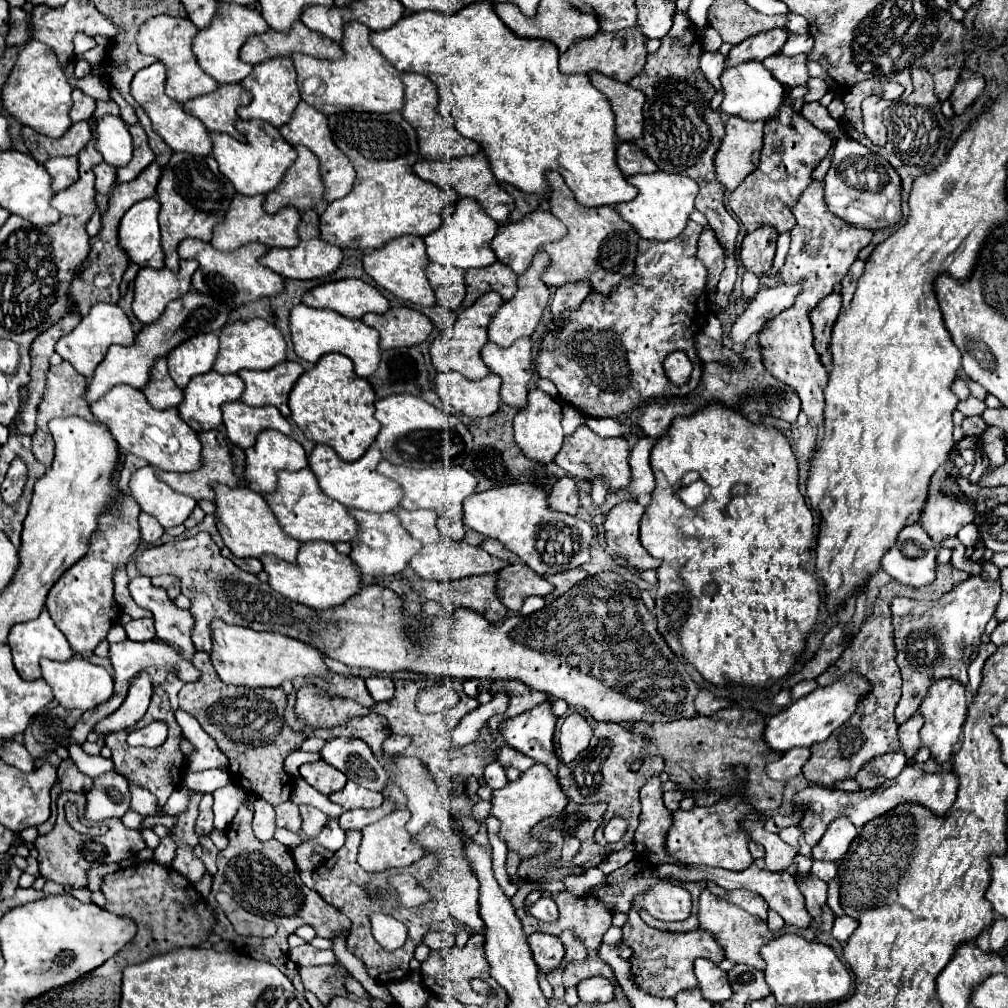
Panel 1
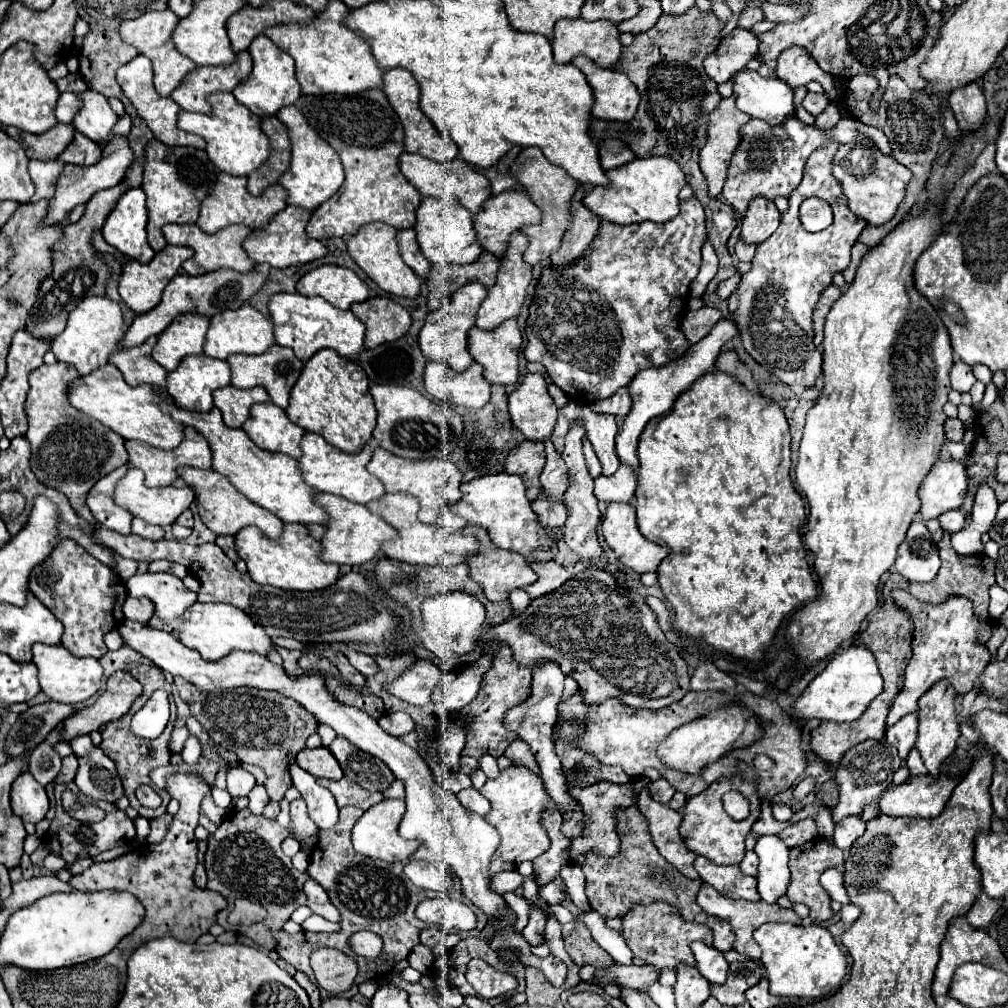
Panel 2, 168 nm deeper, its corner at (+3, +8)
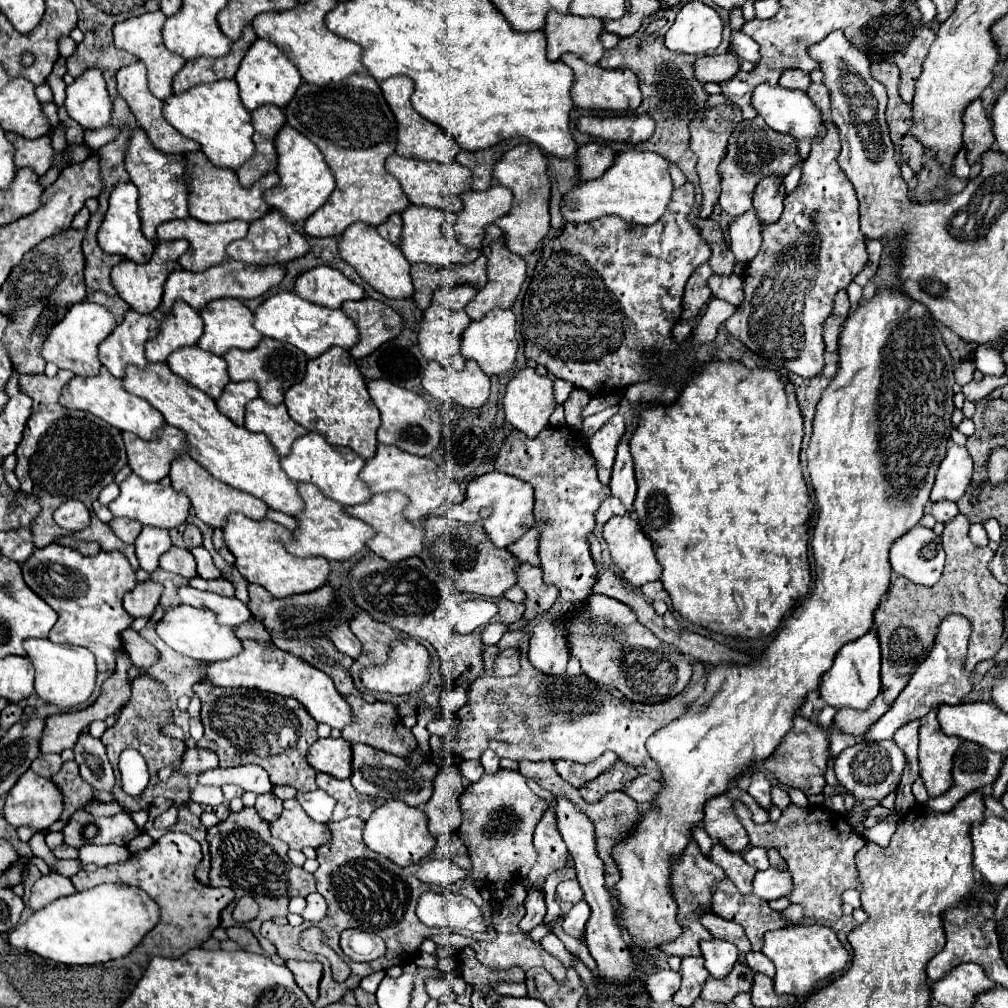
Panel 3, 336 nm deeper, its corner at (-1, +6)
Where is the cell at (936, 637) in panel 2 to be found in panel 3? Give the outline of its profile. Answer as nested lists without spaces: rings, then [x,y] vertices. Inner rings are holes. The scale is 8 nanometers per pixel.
[[[951,614],[947,616],[945,622],[939,626],[939,634],[935,638],[935,646],[921,662],[909,680],[909,684],[903,688],[903,692],[897,696],[893,706],[861,736],[861,740],[869,742],[879,742],[879,740],[889,740],[893,738],[895,730],[905,726],[911,720],[923,718],[929,710],[937,708],[939,704],[959,704],[973,688],[973,672],[963,670],[963,662],[967,656],[967,642],[969,642],[971,626],[963,616]]]

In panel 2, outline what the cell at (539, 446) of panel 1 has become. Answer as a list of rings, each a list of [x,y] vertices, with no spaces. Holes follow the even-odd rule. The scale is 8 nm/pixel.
[[[527,374],[509,394],[509,414],[515,428],[533,442],[551,438],[557,422],[557,406],[539,374]]]

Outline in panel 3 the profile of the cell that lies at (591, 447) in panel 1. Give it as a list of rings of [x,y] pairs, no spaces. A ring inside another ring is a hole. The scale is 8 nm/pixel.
[[[621,414],[609,418],[593,436],[591,436],[591,454],[597,460],[597,474],[601,484],[609,484],[615,450],[625,436],[625,420]]]

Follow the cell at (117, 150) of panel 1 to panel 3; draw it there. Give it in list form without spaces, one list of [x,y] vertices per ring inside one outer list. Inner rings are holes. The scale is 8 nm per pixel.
[[[89,68],[67,86],[65,108],[83,128],[101,128],[111,120],[111,100],[99,68]]]

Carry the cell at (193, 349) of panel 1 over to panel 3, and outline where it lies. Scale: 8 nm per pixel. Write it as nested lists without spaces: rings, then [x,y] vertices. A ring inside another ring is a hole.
[[[177,300],[159,326],[159,334],[145,344],[145,356],[149,362],[165,362],[171,352],[183,346],[197,344],[203,334],[203,320],[183,300]]]

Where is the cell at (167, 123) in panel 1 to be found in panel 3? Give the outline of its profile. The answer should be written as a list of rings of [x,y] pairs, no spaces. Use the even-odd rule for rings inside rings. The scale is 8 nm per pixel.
[[[135,62],[135,64],[131,64],[131,66],[121,68],[121,70],[117,72],[117,76],[115,76],[115,78],[117,78],[117,90],[119,90],[119,94],[121,94],[123,100],[129,104],[129,108],[131,108],[131,112],[135,114],[139,126],[147,132],[147,138],[151,140],[151,144],[153,144],[159,152],[165,152],[165,154],[195,152],[195,150],[199,148],[199,144],[195,144],[193,140],[181,136],[169,122],[163,120],[163,112],[161,112],[163,102],[161,102],[159,98],[155,98],[155,96],[149,92],[145,72],[147,72],[147,68],[145,68],[145,64],[141,64],[141,62]]]

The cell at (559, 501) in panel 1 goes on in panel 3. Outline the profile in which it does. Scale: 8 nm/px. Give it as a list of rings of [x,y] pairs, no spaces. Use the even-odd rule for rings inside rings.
[[[531,528],[525,536],[521,536],[517,542],[509,544],[507,550],[523,564],[539,566],[539,556],[537,556],[537,528]]]

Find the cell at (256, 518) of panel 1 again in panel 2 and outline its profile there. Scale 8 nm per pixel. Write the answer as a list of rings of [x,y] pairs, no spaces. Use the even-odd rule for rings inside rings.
[[[181,468],[181,478],[193,488],[195,492],[195,504],[199,510],[199,516],[207,528],[211,528],[219,536],[235,536],[245,526],[257,526],[269,540],[277,540],[283,534],[283,522],[271,514],[269,510],[253,504],[247,500],[231,482],[219,472],[213,470],[199,470],[199,468]]]

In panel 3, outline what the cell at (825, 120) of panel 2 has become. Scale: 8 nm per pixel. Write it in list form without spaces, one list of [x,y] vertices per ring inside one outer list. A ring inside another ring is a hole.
[[[825,122],[825,124],[827,124],[827,128],[829,128],[829,134],[825,134],[821,140],[817,140],[817,142],[811,144],[809,158],[803,162],[801,180],[799,180],[797,188],[785,198],[785,210],[783,210],[781,218],[779,218],[777,222],[773,222],[773,224],[765,224],[765,226],[763,226],[763,244],[761,244],[761,250],[759,250],[757,256],[755,256],[751,262],[747,262],[745,268],[743,268],[743,296],[745,296],[745,298],[743,298],[741,306],[737,306],[735,314],[725,322],[727,330],[729,330],[735,338],[739,338],[749,350],[753,350],[755,354],[759,354],[765,362],[769,362],[769,364],[773,362],[775,366],[781,366],[781,368],[785,368],[785,370],[789,370],[789,372],[795,372],[795,374],[799,374],[801,378],[813,378],[813,376],[821,374],[821,370],[823,370],[823,354],[825,354],[825,344],[823,344],[823,322],[825,322],[827,316],[833,312],[833,298],[835,298],[835,294],[837,294],[841,288],[847,288],[847,286],[853,282],[853,278],[857,276],[857,272],[861,272],[863,266],[865,266],[865,262],[867,262],[865,236],[863,236],[861,230],[859,230],[859,202],[857,202],[857,198],[855,198],[855,190],[853,190],[851,182],[847,180],[847,176],[843,174],[843,170],[841,170],[839,164],[837,164],[837,156],[839,156],[839,148],[841,148],[839,136],[837,136],[837,130],[833,128],[831,122]]]

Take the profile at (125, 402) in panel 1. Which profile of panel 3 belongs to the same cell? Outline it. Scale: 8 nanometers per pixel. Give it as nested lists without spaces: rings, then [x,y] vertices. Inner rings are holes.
[[[101,366],[99,374],[93,376],[93,378],[73,376],[65,384],[59,402],[65,408],[69,408],[69,410],[85,410],[85,412],[91,412],[97,418],[105,420],[107,424],[113,424],[119,430],[133,432],[133,434],[137,434],[143,440],[153,440],[155,438],[155,430],[159,430],[165,424],[163,422],[163,416],[147,400],[137,398],[137,396],[125,392],[123,386],[121,386],[121,380],[117,380],[115,376],[109,376],[109,370],[105,366]]]

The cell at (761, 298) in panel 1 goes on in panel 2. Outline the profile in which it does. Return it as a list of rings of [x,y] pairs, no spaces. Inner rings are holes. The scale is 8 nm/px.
[[[725,316],[721,322],[717,322],[713,326],[713,330],[701,342],[697,342],[697,344],[693,344],[689,348],[685,358],[677,358],[677,362],[673,362],[673,366],[665,366],[665,370],[643,370],[641,374],[637,374],[637,378],[629,384],[629,390],[633,390],[633,410],[627,414],[623,430],[617,436],[617,446],[615,446],[617,456],[621,458],[621,462],[631,464],[633,468],[639,466],[637,444],[639,444],[639,436],[645,430],[647,422],[651,418],[655,418],[655,416],[665,414],[673,406],[675,398],[683,390],[687,390],[699,376],[703,376],[713,366],[713,362],[717,360],[717,354],[721,352],[721,346],[727,344],[737,334],[739,334],[737,322],[733,318],[729,318],[729,316]]]

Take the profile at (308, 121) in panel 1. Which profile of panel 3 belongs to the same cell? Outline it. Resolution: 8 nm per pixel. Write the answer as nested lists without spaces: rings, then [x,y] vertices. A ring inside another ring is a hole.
[[[283,126],[281,132],[275,138],[275,150],[277,150],[277,174],[279,174],[279,184],[269,188],[263,198],[269,204],[269,208],[279,210],[281,216],[291,222],[303,222],[307,220],[309,214],[313,214],[333,192],[335,180],[333,174],[329,172],[329,166],[325,164],[321,152],[317,152],[315,144],[301,136],[297,130],[291,126]]]

